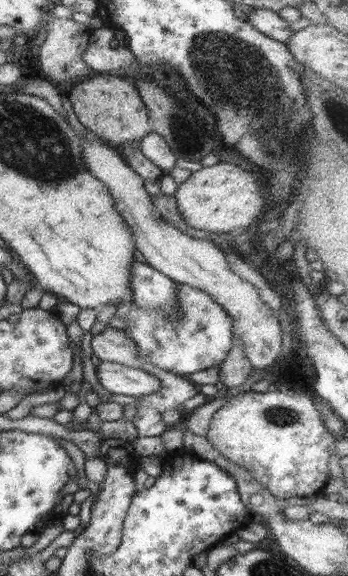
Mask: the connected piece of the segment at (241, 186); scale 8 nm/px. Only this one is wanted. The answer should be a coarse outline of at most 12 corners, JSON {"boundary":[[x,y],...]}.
{"boundary":[[219,162],[173,196],[190,229],[230,234],[254,225],[266,188]]}

